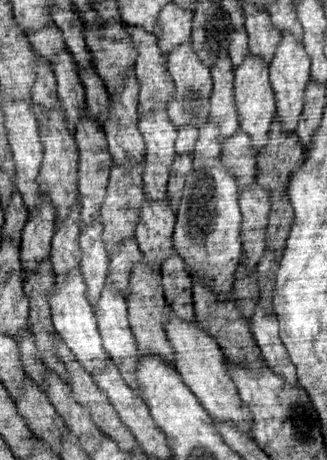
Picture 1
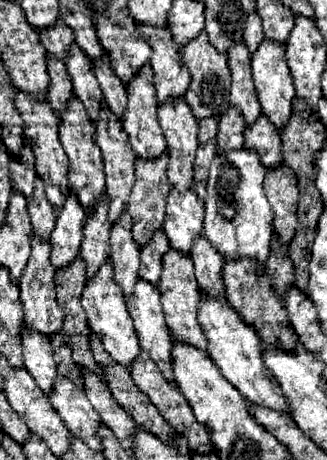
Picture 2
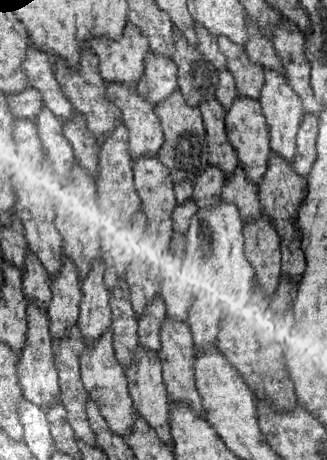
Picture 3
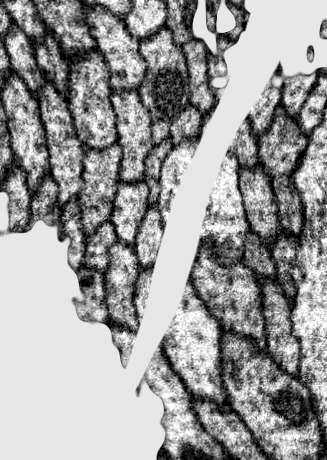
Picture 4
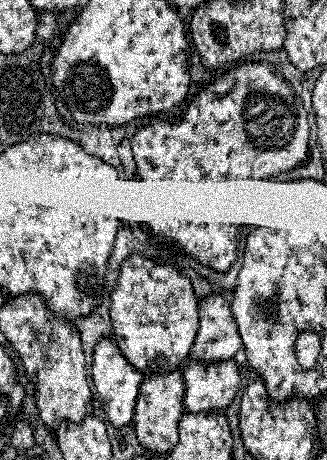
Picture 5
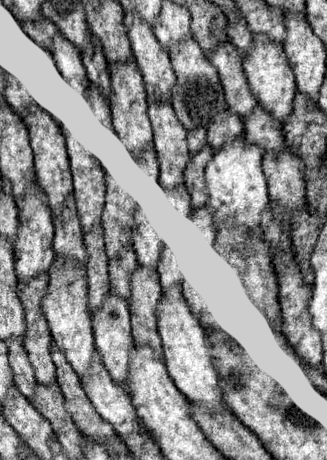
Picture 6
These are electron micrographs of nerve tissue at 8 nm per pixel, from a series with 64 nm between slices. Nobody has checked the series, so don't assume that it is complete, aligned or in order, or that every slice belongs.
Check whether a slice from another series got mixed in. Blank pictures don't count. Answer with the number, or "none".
5

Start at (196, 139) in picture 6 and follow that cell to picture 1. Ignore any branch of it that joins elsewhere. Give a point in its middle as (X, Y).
(187, 138)

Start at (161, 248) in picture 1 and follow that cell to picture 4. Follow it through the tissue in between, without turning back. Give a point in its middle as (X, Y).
(131, 207)

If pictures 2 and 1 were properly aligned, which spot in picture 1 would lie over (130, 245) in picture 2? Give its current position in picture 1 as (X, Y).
(100, 245)

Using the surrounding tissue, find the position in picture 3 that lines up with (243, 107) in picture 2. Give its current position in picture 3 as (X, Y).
(220, 170)

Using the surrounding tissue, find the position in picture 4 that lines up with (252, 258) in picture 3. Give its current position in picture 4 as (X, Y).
(249, 218)

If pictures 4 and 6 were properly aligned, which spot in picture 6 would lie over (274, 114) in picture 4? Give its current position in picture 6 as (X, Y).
(294, 104)

